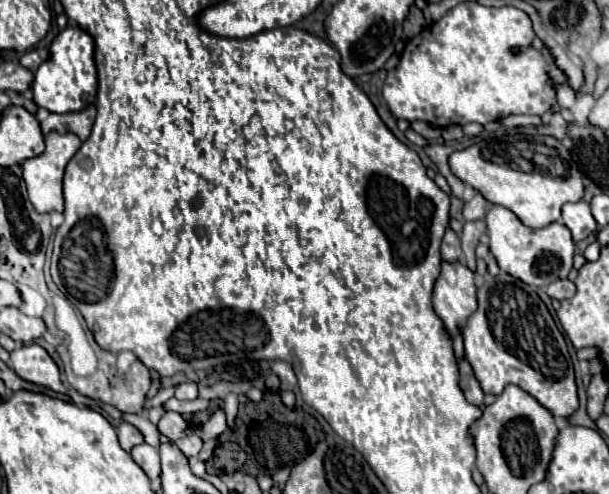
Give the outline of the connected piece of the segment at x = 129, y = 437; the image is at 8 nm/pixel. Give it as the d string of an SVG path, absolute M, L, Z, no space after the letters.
M121 422L119 428L117 428L117 432L119 432L121 446L123 446L127 452L129 452L133 446L145 442L145 436L141 434L141 430L137 430L135 426L131 426L131 424L127 424L127 422Z

